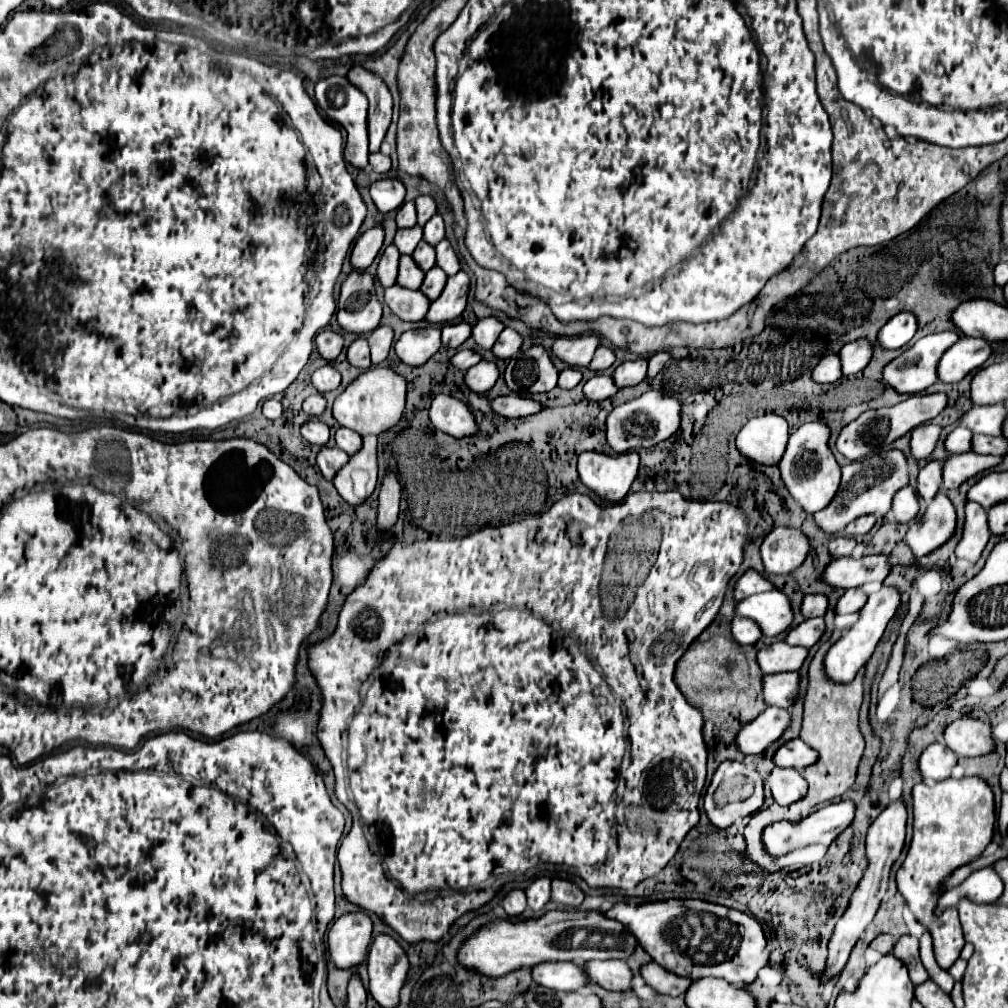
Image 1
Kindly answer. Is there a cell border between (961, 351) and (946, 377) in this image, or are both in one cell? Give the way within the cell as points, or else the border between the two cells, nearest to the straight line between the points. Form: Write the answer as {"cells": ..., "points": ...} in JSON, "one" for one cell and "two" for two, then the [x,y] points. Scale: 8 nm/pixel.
{"cells":"one","points":[[953,373]]}

